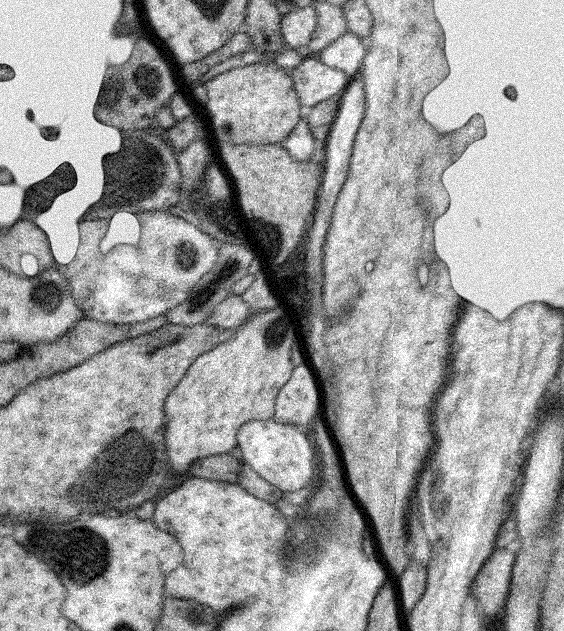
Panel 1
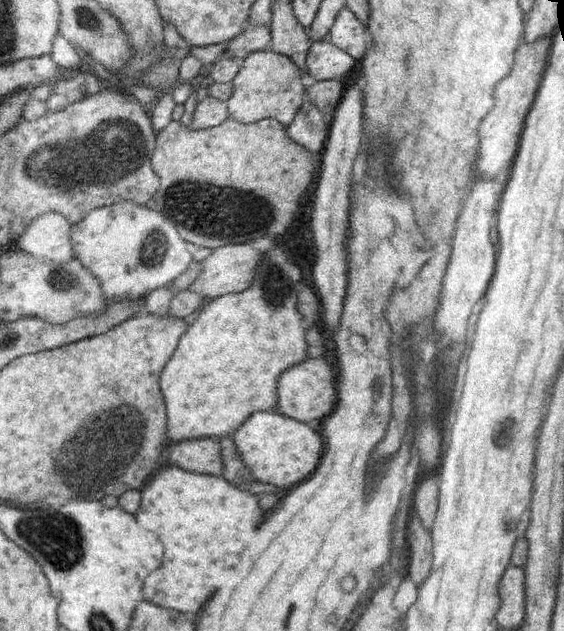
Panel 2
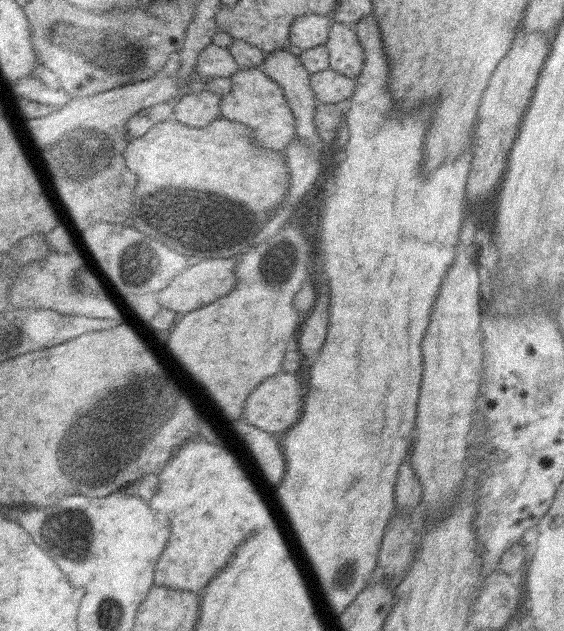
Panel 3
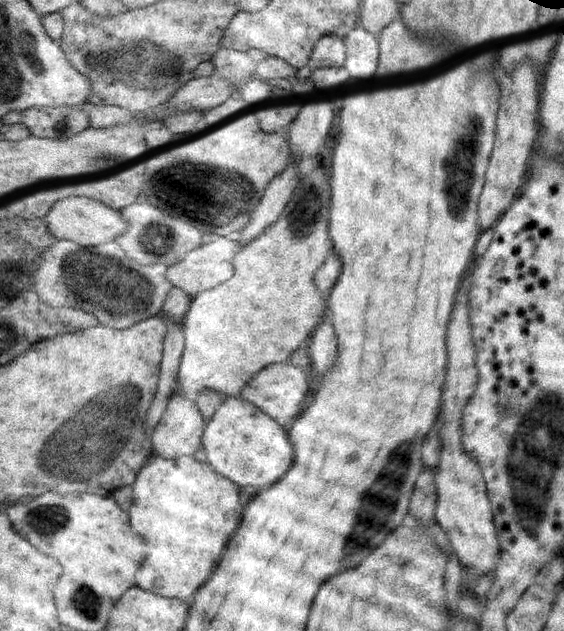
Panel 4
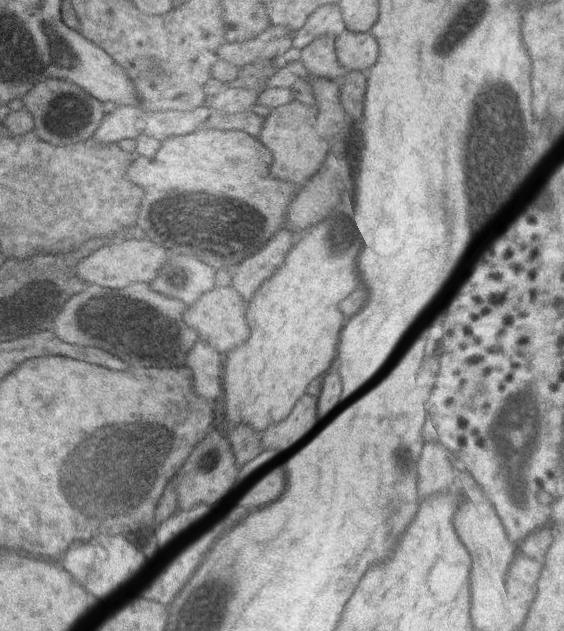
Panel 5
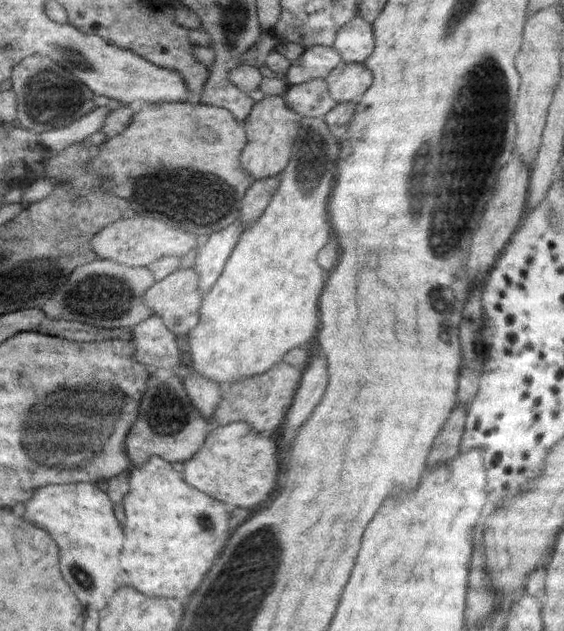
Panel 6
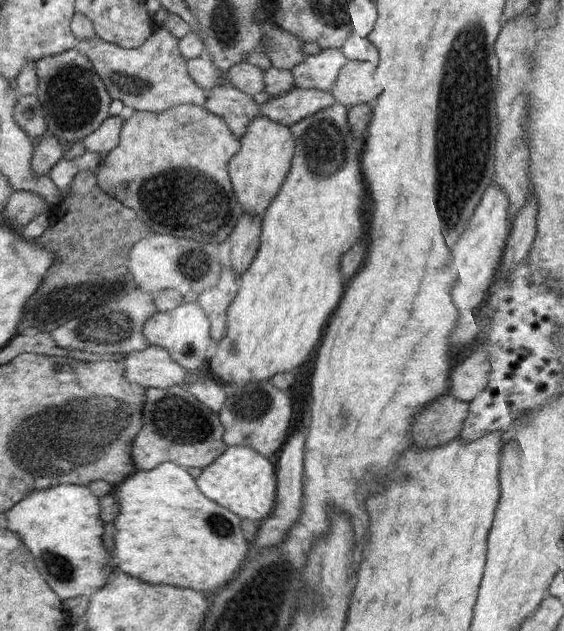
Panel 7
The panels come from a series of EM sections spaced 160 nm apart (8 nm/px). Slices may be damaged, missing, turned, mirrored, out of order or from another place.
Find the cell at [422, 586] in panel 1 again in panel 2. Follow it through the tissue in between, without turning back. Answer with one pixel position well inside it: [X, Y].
[420, 542]

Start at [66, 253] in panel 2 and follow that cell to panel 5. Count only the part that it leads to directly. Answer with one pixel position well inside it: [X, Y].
[117, 264]

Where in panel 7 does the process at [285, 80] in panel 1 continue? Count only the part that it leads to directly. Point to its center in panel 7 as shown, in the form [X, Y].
[259, 170]

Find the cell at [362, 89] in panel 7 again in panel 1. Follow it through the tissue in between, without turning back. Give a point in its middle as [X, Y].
[316, 83]

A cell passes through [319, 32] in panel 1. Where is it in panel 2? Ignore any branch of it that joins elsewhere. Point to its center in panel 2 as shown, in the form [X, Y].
[334, 2]

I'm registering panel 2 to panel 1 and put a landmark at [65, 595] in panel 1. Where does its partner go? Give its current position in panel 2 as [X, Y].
[46, 589]

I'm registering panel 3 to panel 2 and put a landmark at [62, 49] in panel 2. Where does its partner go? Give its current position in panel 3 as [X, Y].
[19, 63]

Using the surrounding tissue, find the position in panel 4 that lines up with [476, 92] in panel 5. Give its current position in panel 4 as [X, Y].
[461, 81]

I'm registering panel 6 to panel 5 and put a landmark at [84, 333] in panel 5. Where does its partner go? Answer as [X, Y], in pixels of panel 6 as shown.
[69, 310]

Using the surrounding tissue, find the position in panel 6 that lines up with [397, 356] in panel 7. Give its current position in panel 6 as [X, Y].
[405, 333]

